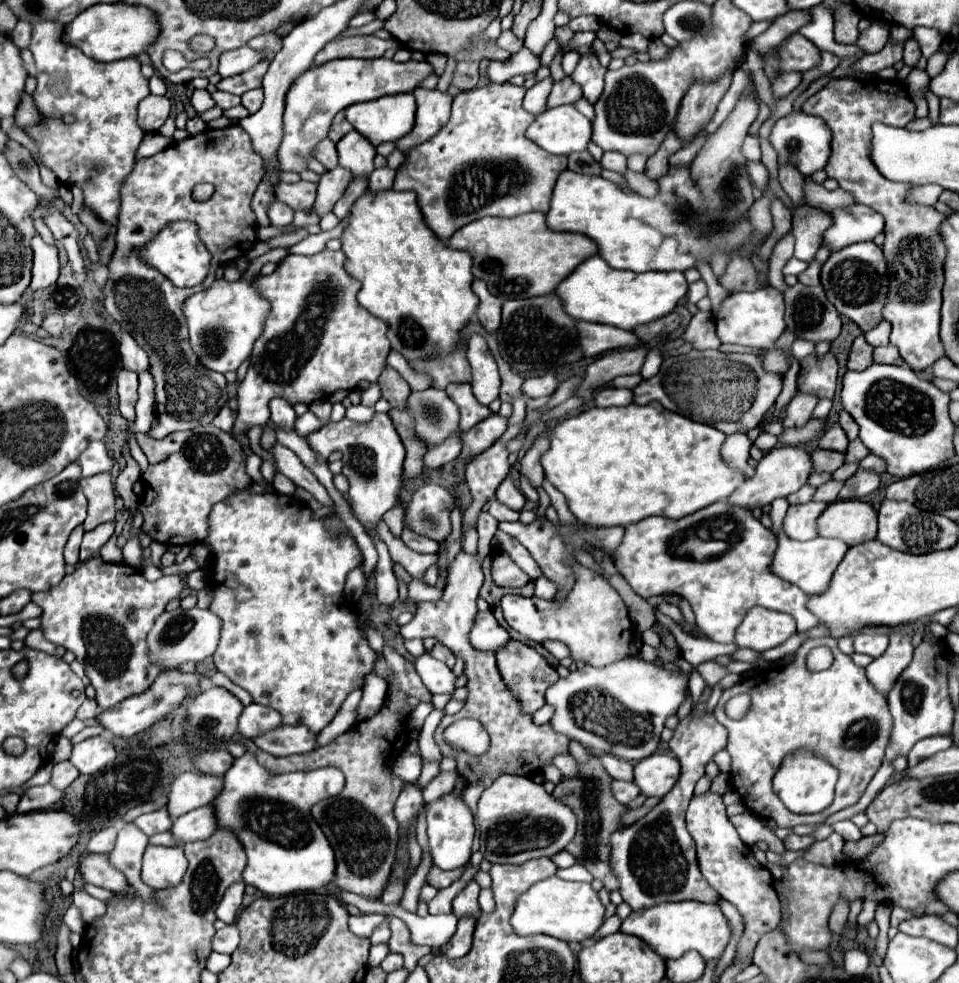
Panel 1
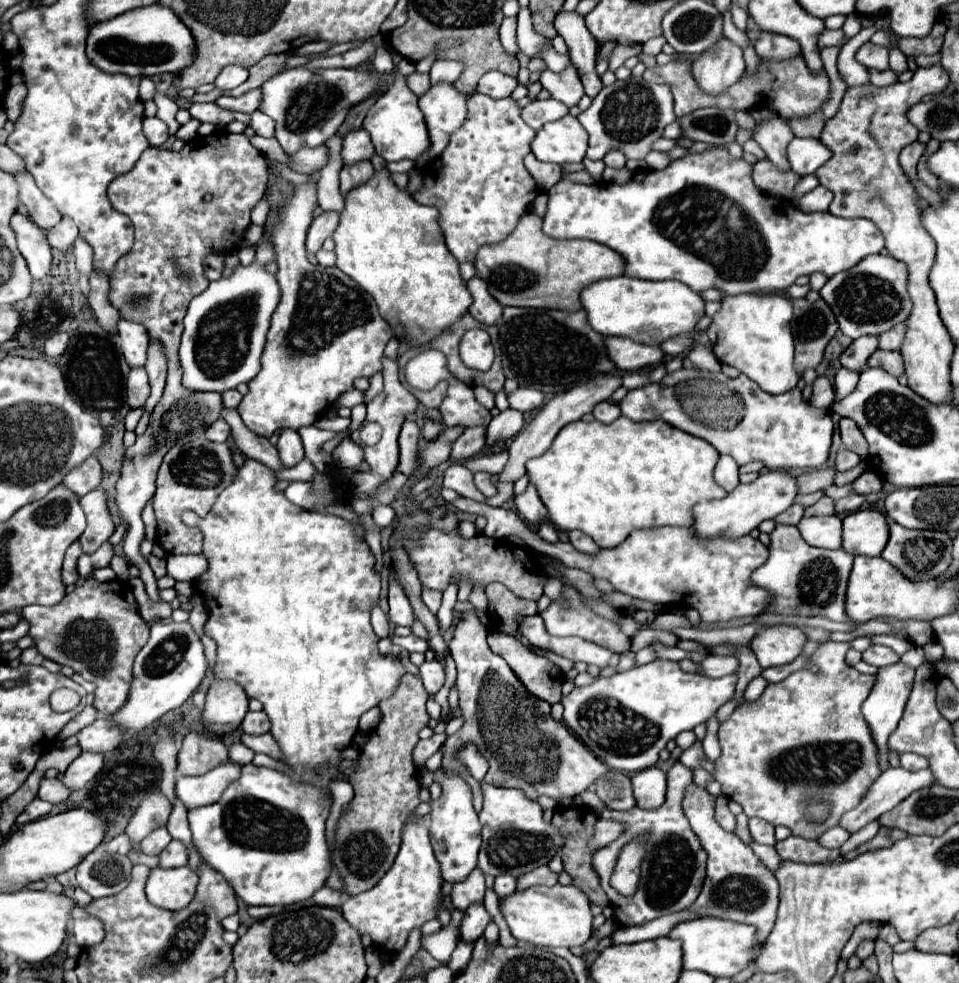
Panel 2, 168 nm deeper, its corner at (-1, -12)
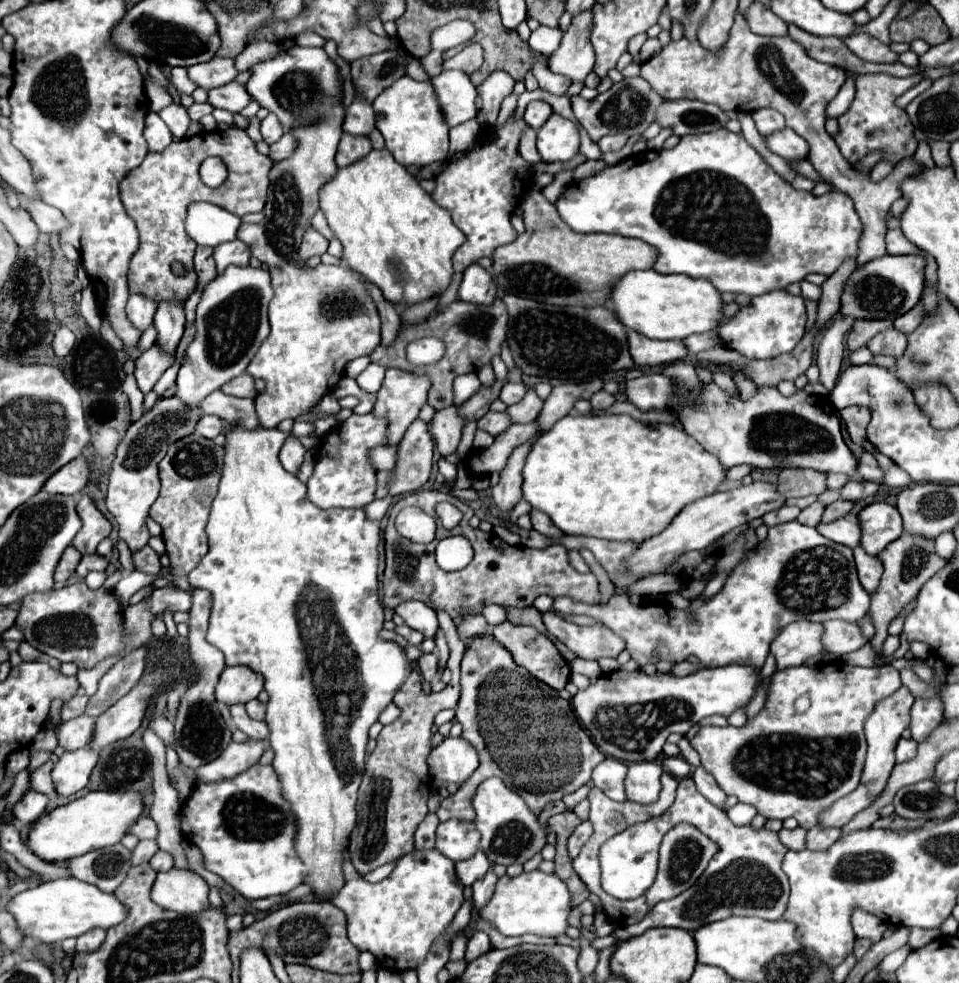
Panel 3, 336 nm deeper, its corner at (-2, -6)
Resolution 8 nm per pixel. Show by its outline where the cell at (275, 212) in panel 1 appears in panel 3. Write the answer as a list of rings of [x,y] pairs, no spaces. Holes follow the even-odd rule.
[[[228,266],[204,290],[196,310],[196,338],[188,346],[188,360],[178,370],[176,392],[186,406],[196,408],[212,390],[240,376],[268,336],[268,302],[272,298],[270,274],[262,268]]]

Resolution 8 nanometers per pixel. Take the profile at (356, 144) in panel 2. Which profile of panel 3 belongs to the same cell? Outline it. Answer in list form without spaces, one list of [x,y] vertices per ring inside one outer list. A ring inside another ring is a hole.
[[[356,94],[346,110],[344,132],[350,134],[370,134],[374,130],[374,108],[362,94]]]

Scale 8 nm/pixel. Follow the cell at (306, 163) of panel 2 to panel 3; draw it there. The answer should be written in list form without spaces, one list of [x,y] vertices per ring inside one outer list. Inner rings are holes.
[[[284,134],[276,144],[270,146],[270,158],[274,162],[280,162],[282,158],[288,158],[296,148],[296,140],[292,134]]]

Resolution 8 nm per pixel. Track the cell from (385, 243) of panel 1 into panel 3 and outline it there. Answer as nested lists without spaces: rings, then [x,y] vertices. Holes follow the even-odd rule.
[[[370,150],[354,164],[338,168],[334,178],[322,186],[320,210],[344,246],[346,266],[374,282],[388,302],[412,306],[434,294],[442,294],[448,288],[454,274],[452,254],[462,246],[464,234],[454,226],[450,214],[420,188],[418,180],[402,168],[388,150]]]

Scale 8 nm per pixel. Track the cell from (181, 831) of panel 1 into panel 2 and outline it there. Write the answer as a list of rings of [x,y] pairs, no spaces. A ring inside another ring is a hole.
[[[171,840],[167,844],[167,848],[159,854],[161,868],[179,868],[179,866],[187,866],[189,864],[189,850],[183,842],[179,840]]]

